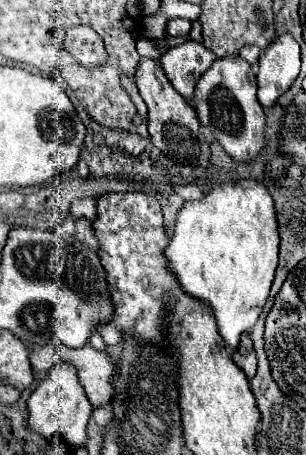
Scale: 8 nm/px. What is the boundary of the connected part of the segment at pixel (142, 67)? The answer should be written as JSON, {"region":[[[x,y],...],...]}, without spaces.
{"region":[[[140,58],[140,64],[136,68],[136,84],[140,96],[148,106],[148,132],[152,136],[154,146],[174,162],[206,168],[210,160],[210,148],[208,140],[200,134],[200,122],[196,118],[196,112],[192,104],[186,102],[186,98],[182,98],[172,88],[172,84],[168,84],[168,78],[164,76],[160,62],[154,58]]]}

